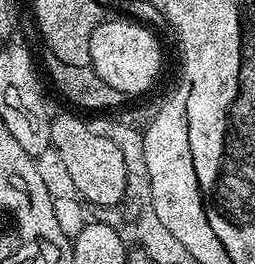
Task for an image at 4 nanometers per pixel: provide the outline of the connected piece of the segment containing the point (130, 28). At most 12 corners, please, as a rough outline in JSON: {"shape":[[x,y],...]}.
{"shape":[[102,20],[91,65],[122,95],[161,73],[161,45],[133,21]]}

